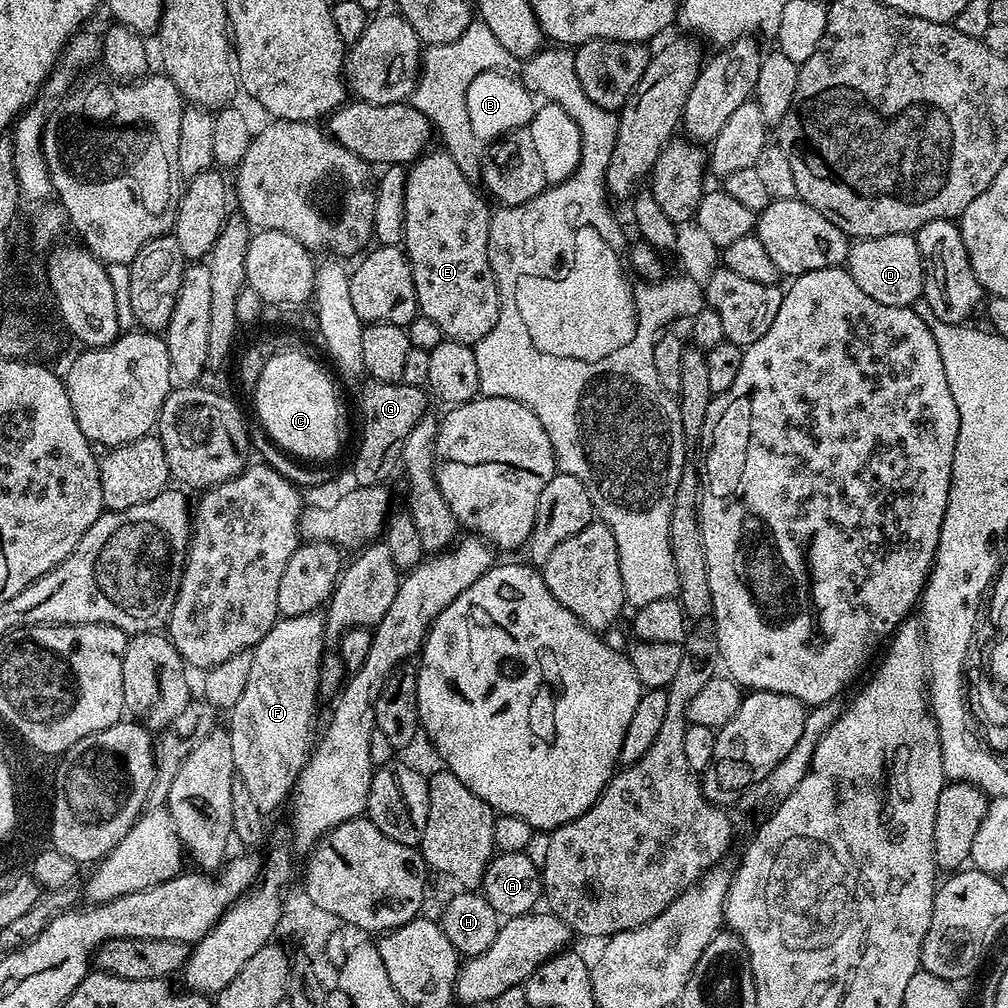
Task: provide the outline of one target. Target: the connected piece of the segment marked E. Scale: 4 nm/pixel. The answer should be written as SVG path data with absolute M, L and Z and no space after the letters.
M447 150L439 151L429 151L419 160L412 161L408 168L402 247L414 274L419 315L438 322L447 339L474 346L486 338L490 330L494 330L494 322L498 322L500 313L500 291L488 257L490 208L484 205L483 198L472 189L473 181L464 176L462 170L458 170L452 155Z

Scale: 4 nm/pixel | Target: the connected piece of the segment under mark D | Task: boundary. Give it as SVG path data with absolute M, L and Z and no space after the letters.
M886 234L882 238L857 239L849 247L846 267L850 278L874 302L882 302L882 306L898 306L910 308L924 295L924 263L922 254L918 250L918 242L912 234Z

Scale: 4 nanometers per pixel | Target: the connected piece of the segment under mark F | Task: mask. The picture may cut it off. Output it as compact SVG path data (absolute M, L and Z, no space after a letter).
M323 611L277 619L266 638L262 638L262 642L251 649L252 665L250 678L246 678L246 690L242 690L242 698L238 698L236 705L230 709L229 716L232 717L226 723L226 730L232 739L232 749L238 758L252 756L247 775L254 798L260 802L260 808L266 814L272 814L283 800L285 803L291 797L292 787L302 774L313 747L312 719L316 716L316 696L320 692L320 665L326 654L324 640L326 616Z

